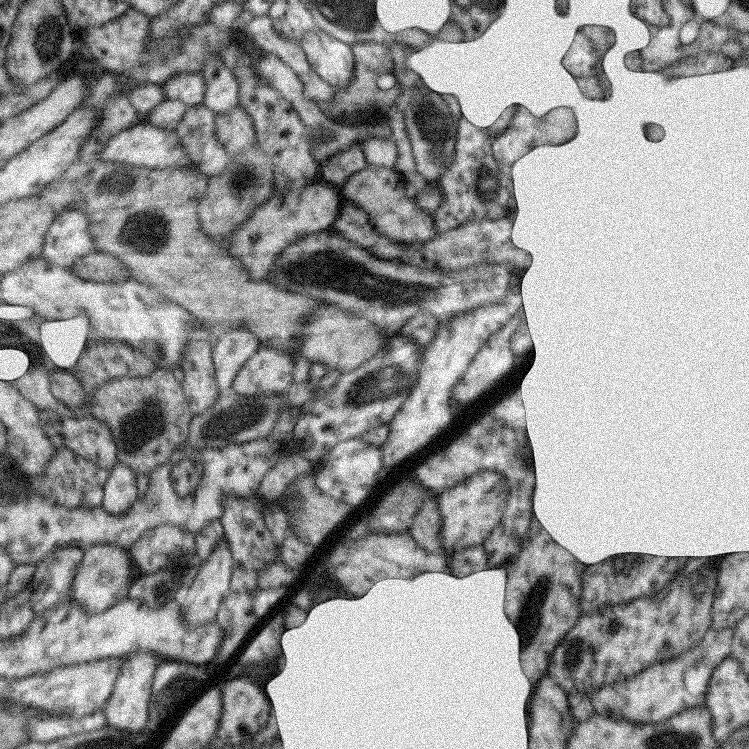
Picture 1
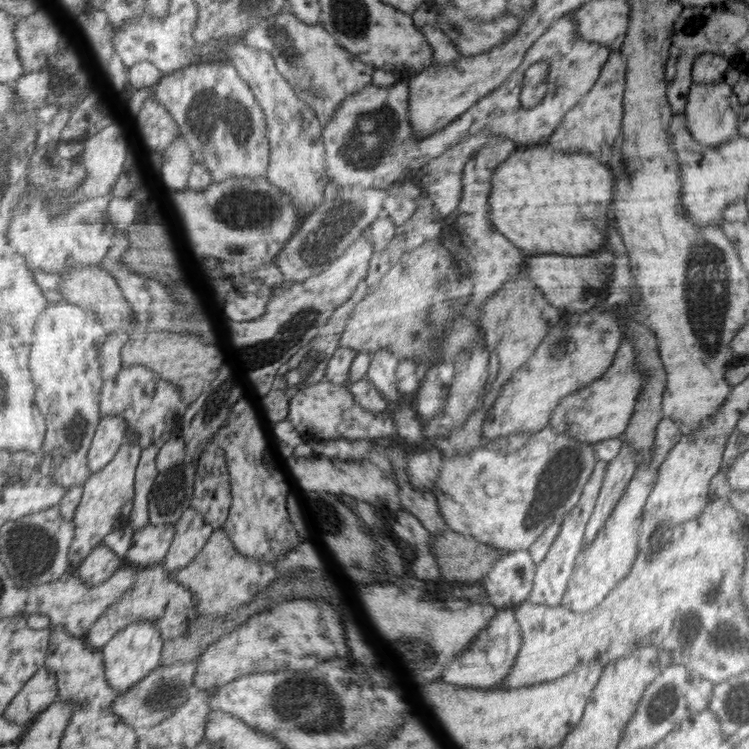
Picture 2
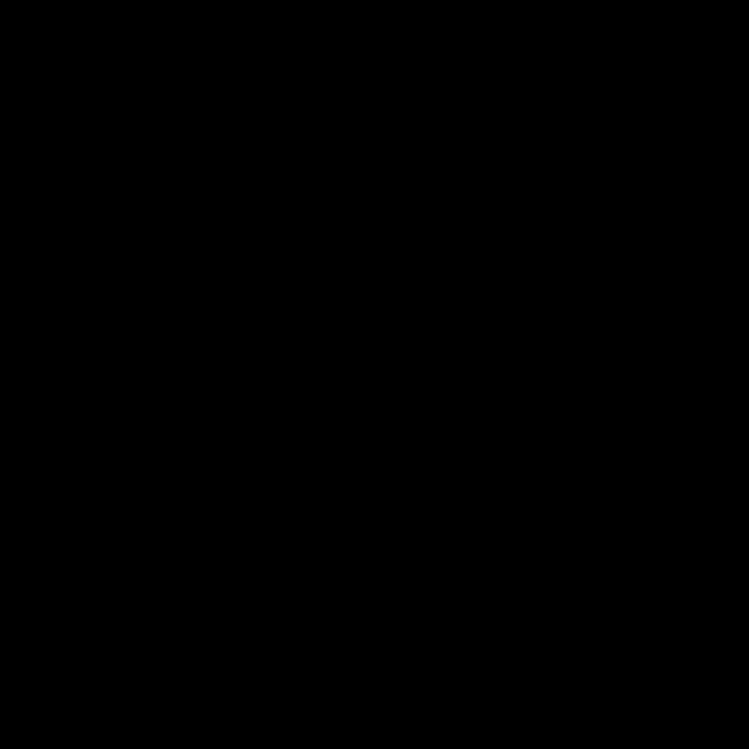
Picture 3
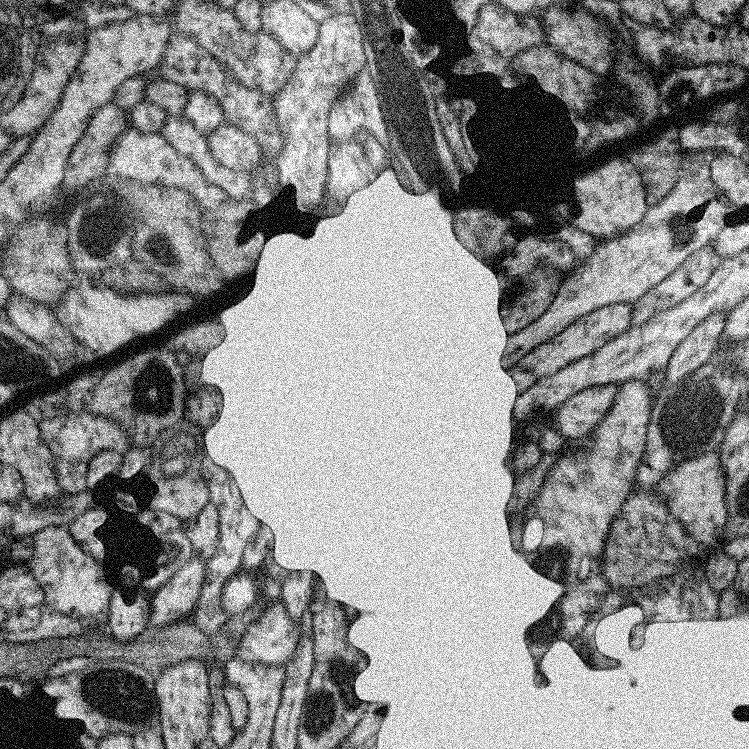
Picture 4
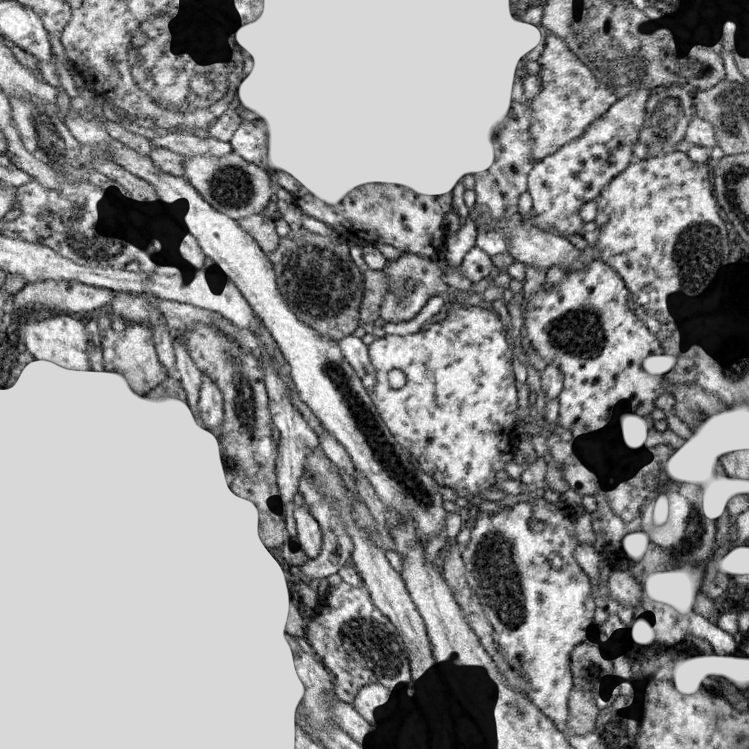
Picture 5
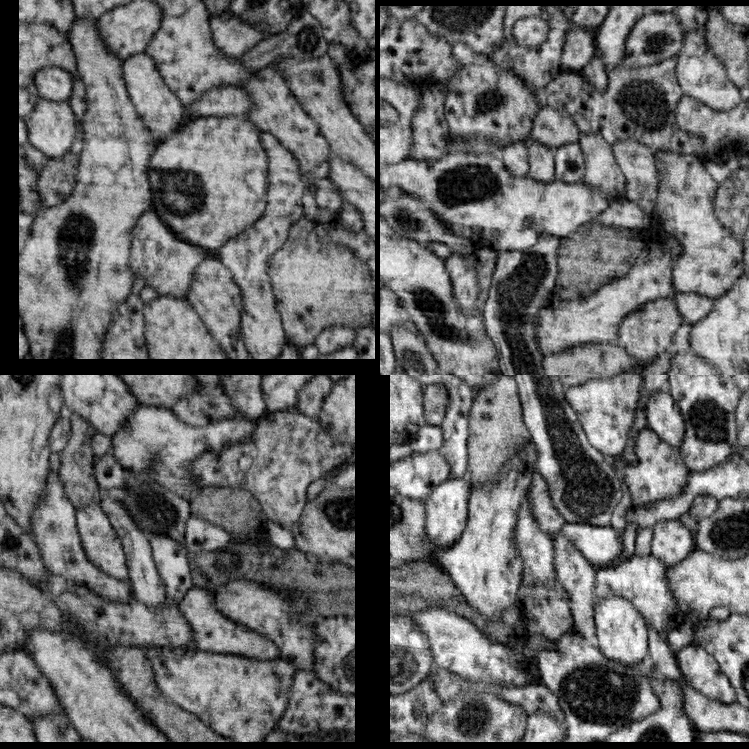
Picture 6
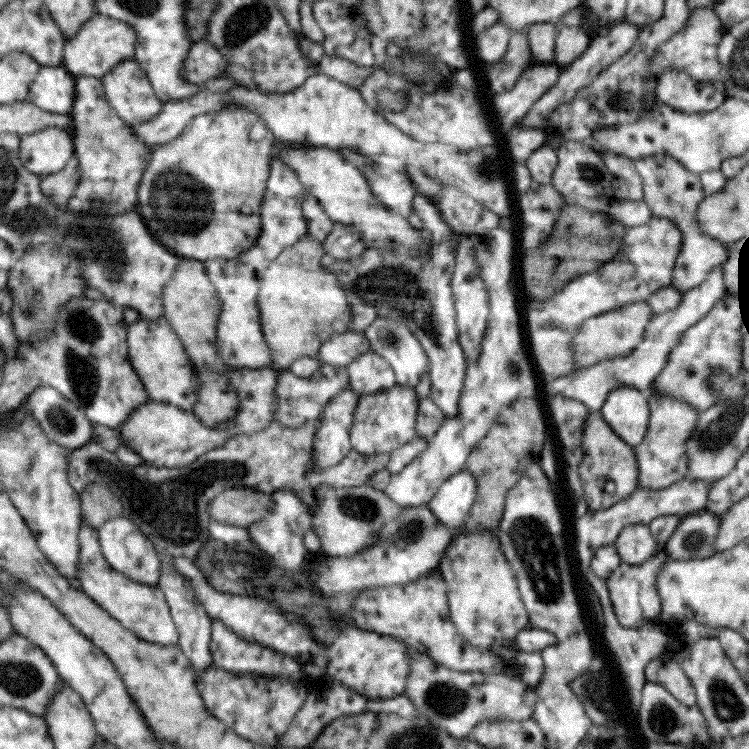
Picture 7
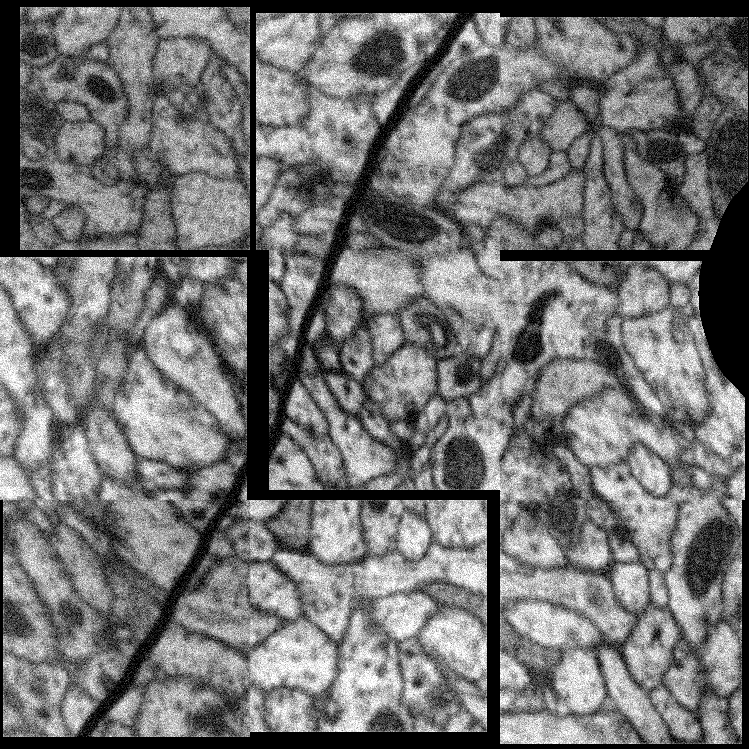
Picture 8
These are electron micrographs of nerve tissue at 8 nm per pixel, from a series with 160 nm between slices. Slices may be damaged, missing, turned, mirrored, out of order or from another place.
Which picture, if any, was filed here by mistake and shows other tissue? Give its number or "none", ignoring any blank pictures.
5

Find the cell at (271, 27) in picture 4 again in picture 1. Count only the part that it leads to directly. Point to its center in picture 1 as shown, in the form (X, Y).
(333, 60)

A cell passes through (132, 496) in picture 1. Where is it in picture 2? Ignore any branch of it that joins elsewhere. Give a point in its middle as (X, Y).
(110, 434)

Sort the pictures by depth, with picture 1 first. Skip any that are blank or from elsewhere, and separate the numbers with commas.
1, 4, 8, 2, 6, 7

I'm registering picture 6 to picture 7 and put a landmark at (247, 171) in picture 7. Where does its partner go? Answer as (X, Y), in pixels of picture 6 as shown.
(254, 158)

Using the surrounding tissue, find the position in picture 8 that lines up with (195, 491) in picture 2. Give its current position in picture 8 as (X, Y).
(525, 500)

